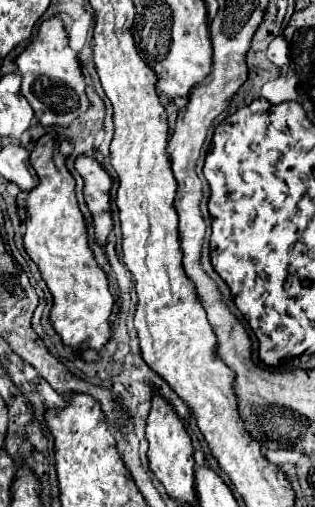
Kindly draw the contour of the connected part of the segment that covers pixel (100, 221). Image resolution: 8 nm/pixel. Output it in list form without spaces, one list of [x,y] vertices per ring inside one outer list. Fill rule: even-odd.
[[[81,155],[75,161],[75,169],[85,181],[85,203],[89,213],[93,215],[95,241],[99,245],[107,245],[107,237],[113,231],[113,219],[111,219],[113,179],[97,159],[91,159],[87,155]]]

